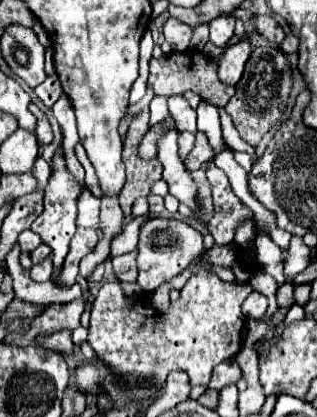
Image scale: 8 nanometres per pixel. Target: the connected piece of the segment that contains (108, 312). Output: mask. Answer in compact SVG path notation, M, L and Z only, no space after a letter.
M196 264L196 274L186 282L186 286L180 290L180 298L172 300L168 310L156 310L154 304L146 298L142 304L142 298L130 298L122 290L120 282L106 282L94 304L92 304L92 318L90 318L90 334L88 342L94 348L96 356L102 364L108 366L108 370L114 374L116 380L124 384L146 384L154 382L154 392L158 392L168 372L182 370L190 378L190 386L208 386L212 368L224 360L234 358L242 350L242 328L246 324L246 316L242 314L242 302L254 292L250 284L230 284L222 282L206 264Z

